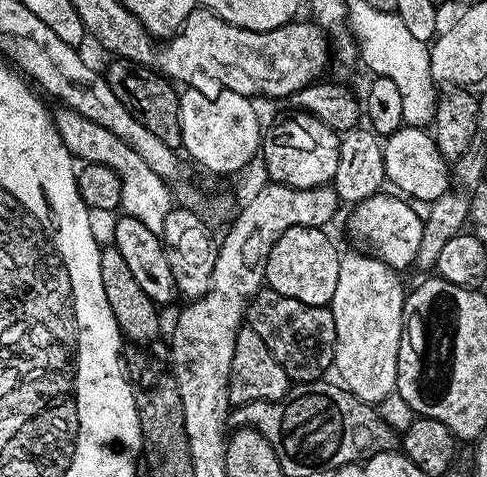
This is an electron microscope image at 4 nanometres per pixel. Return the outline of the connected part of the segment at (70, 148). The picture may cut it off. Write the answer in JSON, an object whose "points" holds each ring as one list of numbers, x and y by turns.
{"points":[[61,107,58,110,55,113,57,130,67,151,82,162,103,164,109,167,122,183,120,208,123,210,124,216,139,219,139,223,144,223,151,231,160,235,167,223,167,215,175,208,175,198,169,184,163,179,159,179,159,175,155,175,155,171,151,171,151,166,140,157,139,151,127,147,127,143,123,143,123,139,119,139,119,135,111,135,111,131,107,131,107,127,99,127,99,123,79,115,73,109]]}

